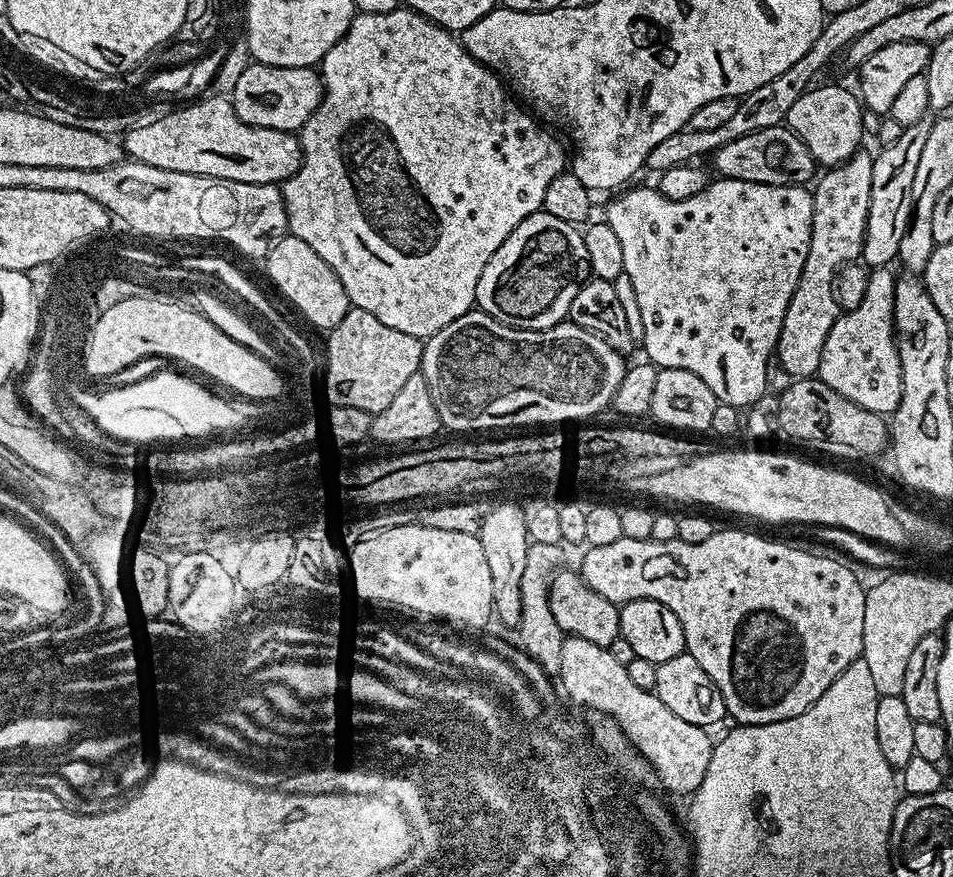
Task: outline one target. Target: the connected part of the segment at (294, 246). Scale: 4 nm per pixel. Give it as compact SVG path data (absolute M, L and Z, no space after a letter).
M291 234L284 236L268 251L266 263L268 263L268 276L276 283L277 290L314 327L331 330L334 326L338 326L338 322L342 322L350 307L346 290L338 274L334 274L332 267L322 262L322 258L318 258L318 254L314 254L314 250L310 250L310 246L302 242L302 238Z

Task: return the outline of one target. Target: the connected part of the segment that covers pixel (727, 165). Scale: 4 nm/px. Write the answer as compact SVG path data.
M784 124L770 126L766 130L754 130L754 134L742 134L742 138L726 142L726 146L718 146L718 150L711 153L711 160L716 167L717 177L758 182L761 186L804 186L809 183L807 180L811 181L818 172L817 162L810 154L806 142L802 142L802 138L798 138L798 134L794 134L791 128Z

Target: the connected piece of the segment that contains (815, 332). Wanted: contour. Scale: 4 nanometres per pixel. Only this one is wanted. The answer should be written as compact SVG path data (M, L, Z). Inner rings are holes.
M858 151L845 164L829 167L825 171L828 173L815 181L810 250L806 254L806 266L802 266L802 278L794 290L794 298L786 308L786 318L782 318L782 330L774 353L775 359L794 378L817 375L827 335L842 315L836 295L837 276L847 264L859 261L864 250L873 161L866 152Z

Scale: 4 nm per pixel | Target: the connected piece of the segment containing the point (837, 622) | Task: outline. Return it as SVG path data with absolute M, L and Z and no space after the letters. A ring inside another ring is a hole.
M724 528L713 530L710 538L706 542L694 542L687 544L675 539L670 542L658 542L654 539L639 540L638 538L628 538L623 536L618 538L618 542L609 542L607 546L591 546L588 553L580 560L578 574L594 590L594 594L602 594L610 602L617 606L629 604L631 600L653 600L662 602L674 614L678 614L678 622L682 622L684 631L684 643L687 652L692 655L694 662L710 674L714 686L722 694L724 705L737 725L741 724L769 724L770 722L782 722L786 718L798 718L810 706L830 690L830 686L835 680L839 680L844 671L852 664L861 659L864 651L864 635L862 626L866 618L866 591L865 585L860 585L860 580L843 564L840 560L835 560L832 556L815 556L812 552L807 552L804 548L795 548L792 544L783 544L780 540L767 540L764 536L759 536L756 532L743 532L740 528Z

